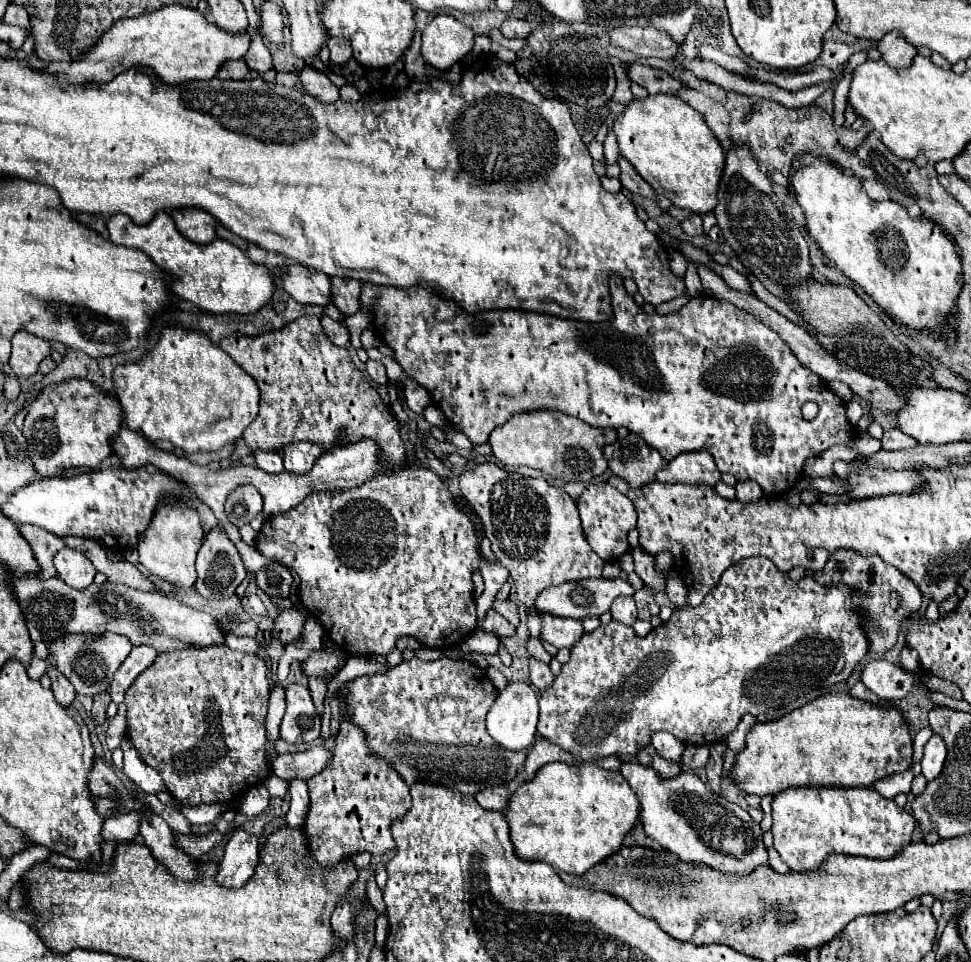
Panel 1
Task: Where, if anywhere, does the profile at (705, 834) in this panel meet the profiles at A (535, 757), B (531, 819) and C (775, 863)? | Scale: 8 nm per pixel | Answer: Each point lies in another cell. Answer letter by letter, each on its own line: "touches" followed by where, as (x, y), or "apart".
A: apart
B: touches (634, 793)
C: touches (767, 856)

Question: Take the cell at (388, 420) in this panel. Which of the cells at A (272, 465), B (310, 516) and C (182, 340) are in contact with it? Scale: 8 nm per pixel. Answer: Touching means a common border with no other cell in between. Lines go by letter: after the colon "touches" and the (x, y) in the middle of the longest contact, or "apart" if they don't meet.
A: touches (267, 451)
B: touches (399, 469)
C: touches (252, 378)

